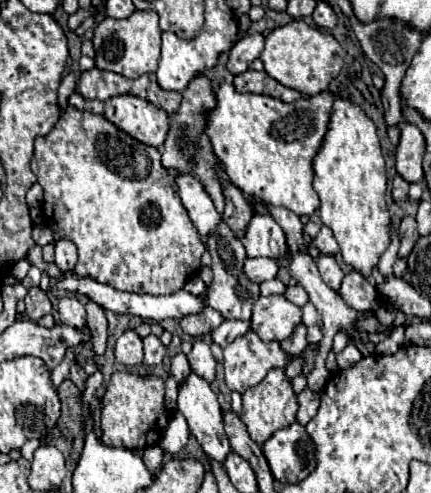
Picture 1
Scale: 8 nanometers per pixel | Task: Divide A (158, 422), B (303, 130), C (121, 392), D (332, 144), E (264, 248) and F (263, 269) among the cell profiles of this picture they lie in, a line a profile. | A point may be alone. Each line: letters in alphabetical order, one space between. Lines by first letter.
A C
B
D
E
F

